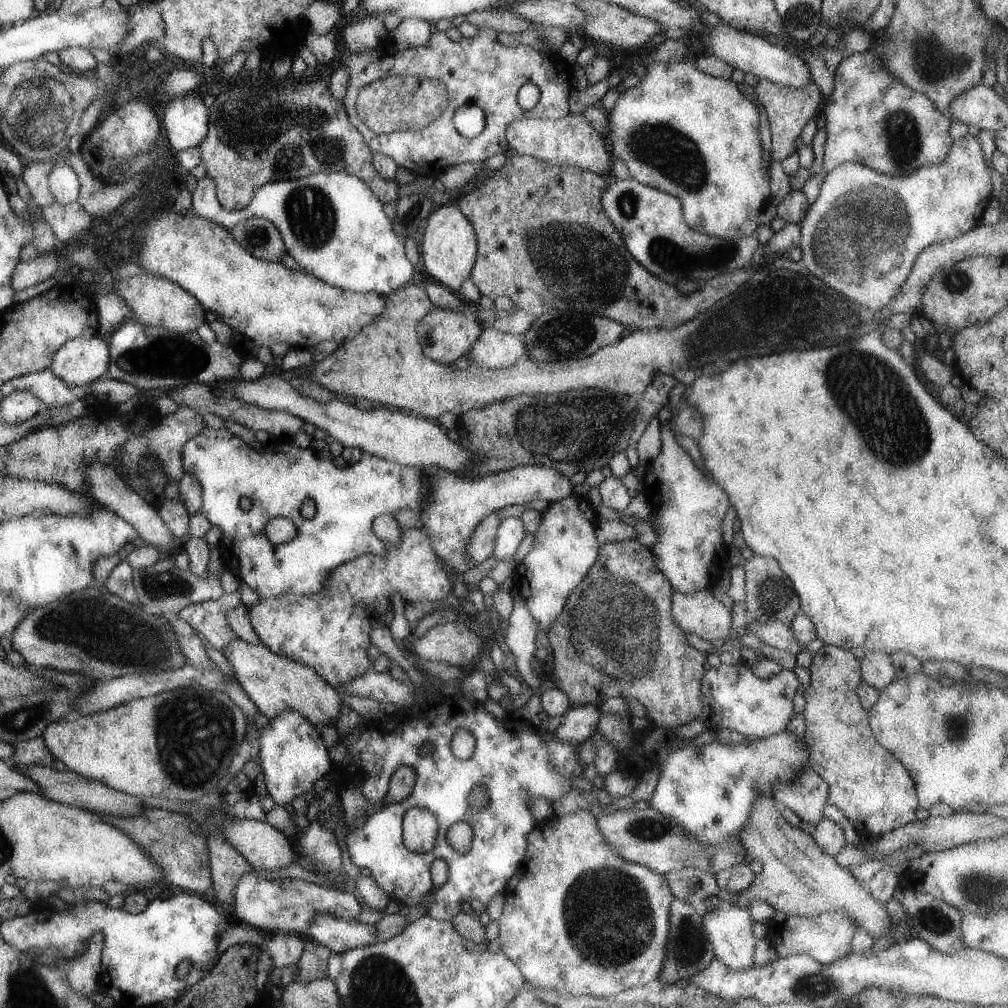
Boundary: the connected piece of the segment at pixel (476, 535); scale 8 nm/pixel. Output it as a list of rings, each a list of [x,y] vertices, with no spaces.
[[[494,511],[474,529],[467,547],[473,566],[481,564],[493,554],[496,533],[502,519],[501,512]]]

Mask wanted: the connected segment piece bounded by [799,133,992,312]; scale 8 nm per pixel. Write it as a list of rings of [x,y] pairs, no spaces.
[[[968,133],[959,139],[953,139],[953,143],[949,148],[949,153],[946,158],[940,164],[926,165],[924,167],[917,168],[917,171],[911,172],[904,176],[886,176],[886,174],[878,174],[874,170],[870,170],[863,164],[845,162],[840,166],[837,166],[833,171],[830,171],[826,178],[823,180],[816,200],[809,206],[804,218],[799,222],[800,225],[800,240],[799,247],[802,248],[802,258],[804,258],[804,264],[806,268],[820,278],[837,293],[840,293],[842,297],[850,299],[852,303],[862,307],[863,312],[866,310],[872,310],[878,312],[884,308],[891,300],[898,294],[900,287],[904,284],[906,277],[910,274],[913,264],[917,259],[917,256],[926,247],[931,244],[951,241],[957,236],[963,235],[975,226],[978,226],[982,220],[982,213],[986,208],[988,199],[991,197],[992,192],[992,179],[990,178],[991,168],[986,165],[984,154],[978,143],[978,136]]]

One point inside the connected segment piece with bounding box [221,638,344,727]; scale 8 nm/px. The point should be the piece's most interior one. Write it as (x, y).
(275, 683)

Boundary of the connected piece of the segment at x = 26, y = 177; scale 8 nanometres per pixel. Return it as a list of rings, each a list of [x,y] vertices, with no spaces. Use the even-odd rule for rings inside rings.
[[[36,161],[23,170],[22,182],[28,187],[31,198],[37,207],[47,207],[55,201],[47,181],[48,173],[52,170],[53,164]]]

